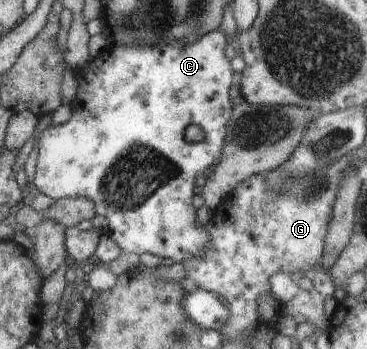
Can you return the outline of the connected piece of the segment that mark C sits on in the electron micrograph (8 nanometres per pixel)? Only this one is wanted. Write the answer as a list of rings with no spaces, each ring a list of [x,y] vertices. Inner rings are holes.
[[[220,29],[212,33],[205,34],[201,40],[195,42],[193,46],[183,46],[181,42],[159,42],[153,46],[117,46],[117,48],[108,47],[97,59],[90,59],[81,69],[83,78],[77,81],[77,96],[72,101],[73,116],[67,124],[59,126],[49,126],[41,134],[38,141],[38,157],[35,168],[35,178],[33,183],[37,191],[41,194],[57,201],[61,198],[76,198],[85,196],[89,198],[95,206],[96,220],[106,238],[110,238],[124,252],[133,254],[151,253],[159,258],[172,260],[173,263],[181,263],[183,260],[189,260],[191,256],[201,256],[209,248],[209,234],[205,226],[197,224],[197,214],[192,204],[192,198],[195,195],[197,176],[210,173],[221,160],[223,146],[225,144],[225,134],[227,124],[233,109],[229,90],[233,80],[232,67],[230,61],[225,56],[226,39]],[[195,125],[204,132],[203,140],[200,142],[188,142],[185,140],[185,129]]]

